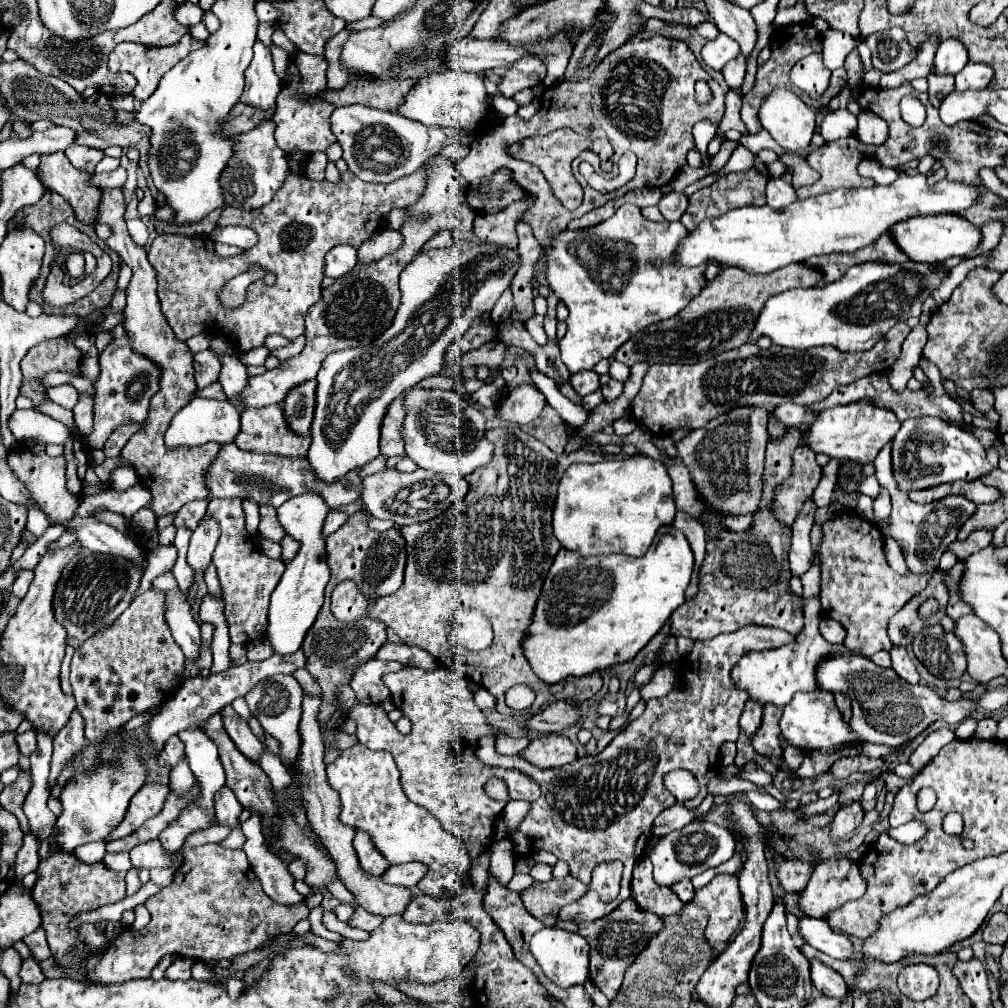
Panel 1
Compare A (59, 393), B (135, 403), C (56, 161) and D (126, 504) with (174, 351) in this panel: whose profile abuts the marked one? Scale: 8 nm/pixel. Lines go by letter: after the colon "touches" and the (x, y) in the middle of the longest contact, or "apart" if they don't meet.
A: apart
B: touches (153, 364)
C: touches (99, 206)
D: touches (147, 490)

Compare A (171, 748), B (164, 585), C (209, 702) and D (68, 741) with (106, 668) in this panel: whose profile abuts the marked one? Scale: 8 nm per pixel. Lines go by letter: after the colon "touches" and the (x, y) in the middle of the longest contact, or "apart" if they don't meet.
A: apart
B: touches (166, 621)
C: touches (170, 696)
D: touches (84, 725)

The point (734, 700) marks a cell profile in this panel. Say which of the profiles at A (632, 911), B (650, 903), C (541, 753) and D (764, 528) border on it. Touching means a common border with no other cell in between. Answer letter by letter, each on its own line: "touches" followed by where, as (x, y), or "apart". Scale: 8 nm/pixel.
A: touches (596, 918)
B: touches (632, 874)
C: touches (548, 767)
D: touches (744, 626)

